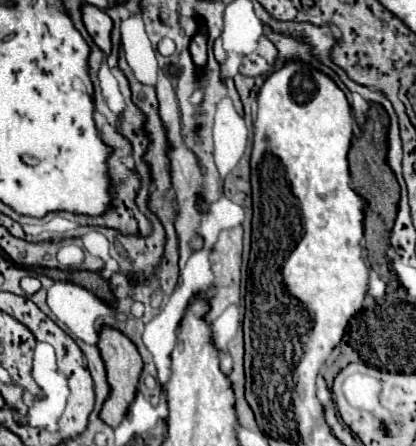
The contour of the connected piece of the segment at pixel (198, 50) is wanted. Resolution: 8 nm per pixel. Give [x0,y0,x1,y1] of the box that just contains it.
[190,29,206,67]

